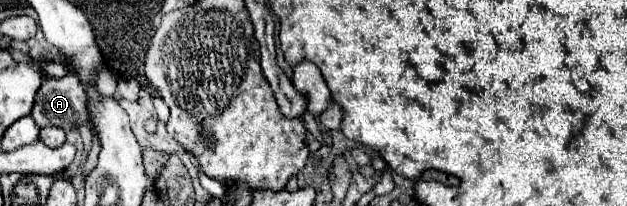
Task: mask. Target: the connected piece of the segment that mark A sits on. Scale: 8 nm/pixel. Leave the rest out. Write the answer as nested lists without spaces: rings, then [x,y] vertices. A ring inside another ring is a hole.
[[[66,75],[62,79],[46,77],[30,115],[38,127],[56,125],[62,129],[76,129],[88,125],[88,93],[78,75]]]

